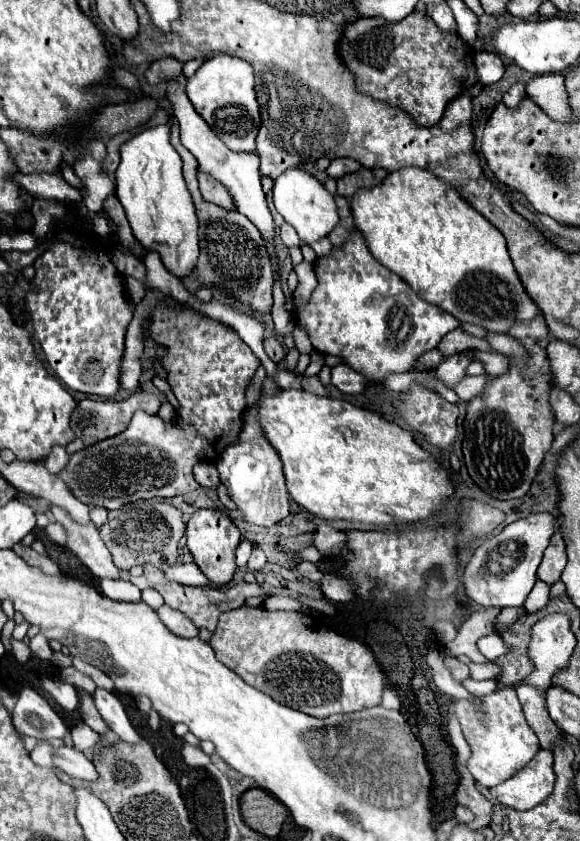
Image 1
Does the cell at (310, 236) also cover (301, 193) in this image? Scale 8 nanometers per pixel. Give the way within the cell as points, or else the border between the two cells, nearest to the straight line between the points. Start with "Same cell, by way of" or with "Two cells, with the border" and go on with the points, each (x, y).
Same cell, by way of (304, 228)

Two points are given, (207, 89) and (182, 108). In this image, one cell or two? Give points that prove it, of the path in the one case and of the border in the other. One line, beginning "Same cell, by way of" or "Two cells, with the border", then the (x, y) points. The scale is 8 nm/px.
Two cells, with the border (182, 84), (185, 94), (191, 101), (191, 104), (193, 104), (197, 114), (223, 140), (227, 148), (240, 153), (256, 153)

